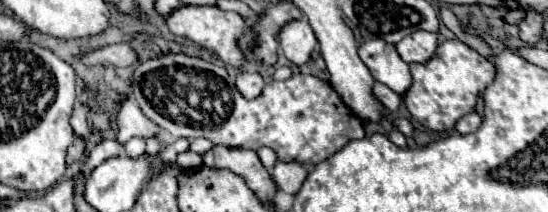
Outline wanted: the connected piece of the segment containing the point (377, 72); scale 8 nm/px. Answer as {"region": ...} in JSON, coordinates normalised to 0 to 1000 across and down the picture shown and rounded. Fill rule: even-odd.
{"region":[[[692,179],[670,189],[655,217],[655,264],[688,387],[706,396],[717,434],[735,443],[750,406],[746,302],[735,292],[717,208]]]}

